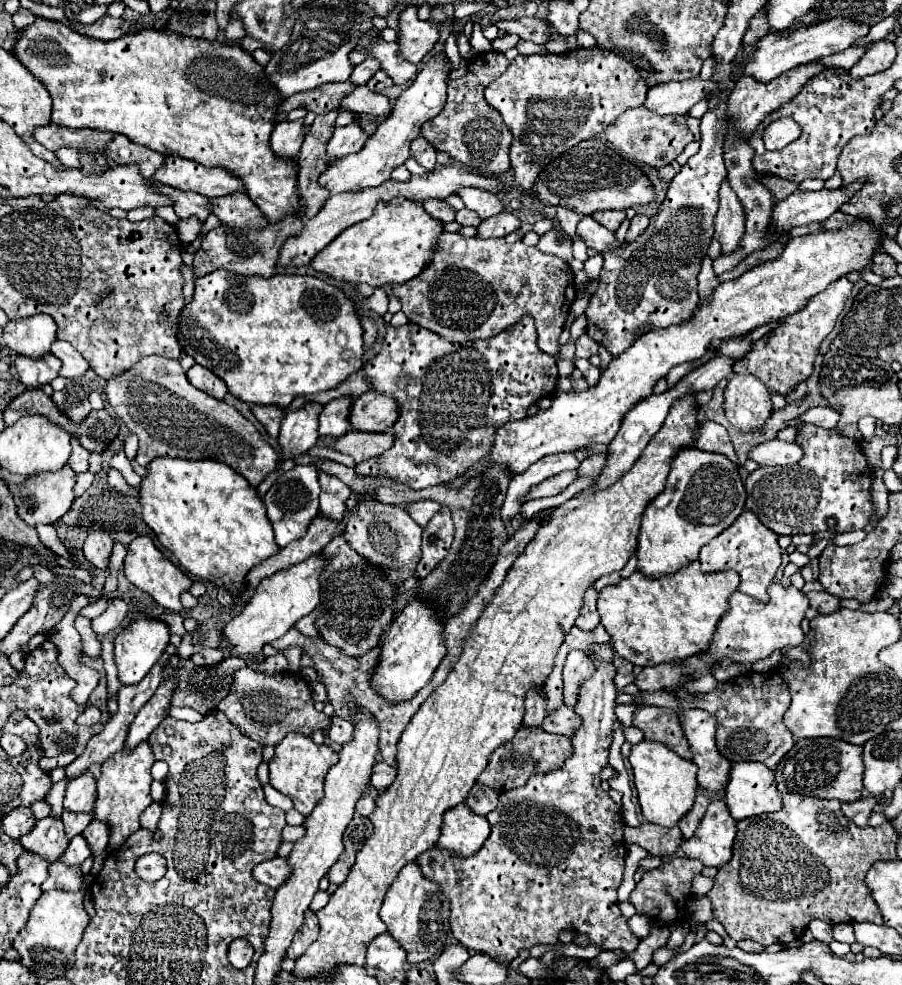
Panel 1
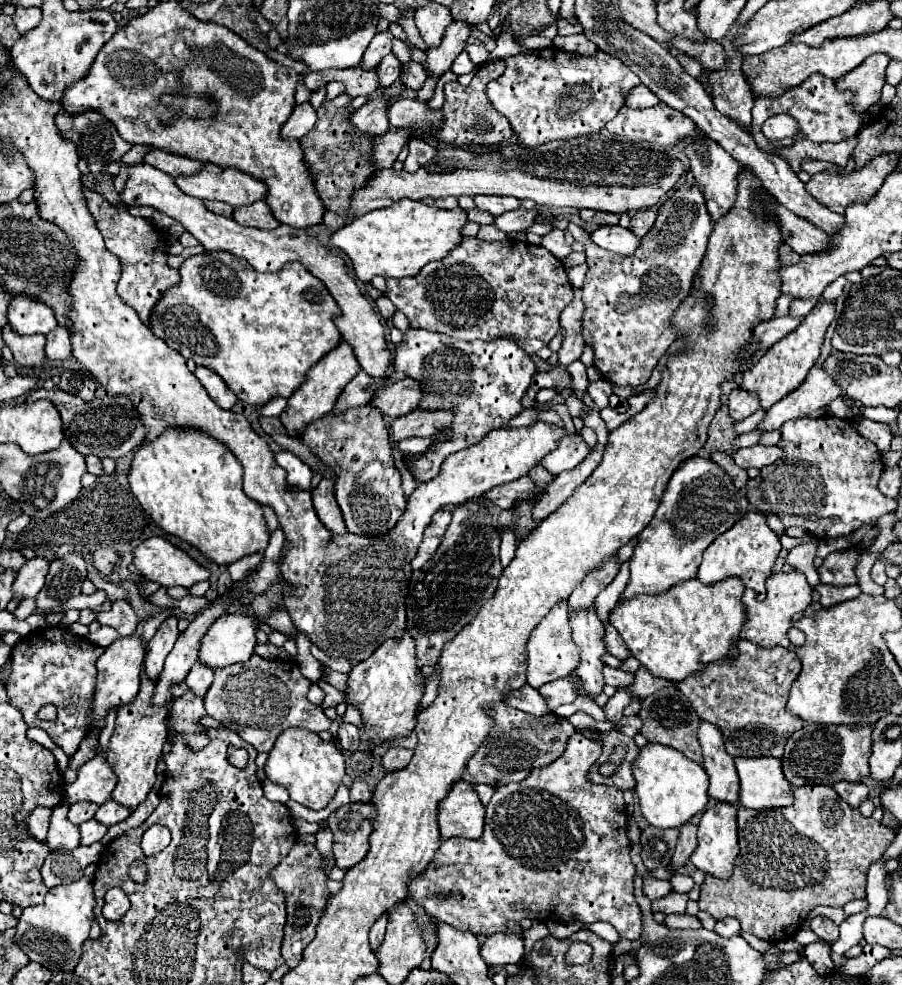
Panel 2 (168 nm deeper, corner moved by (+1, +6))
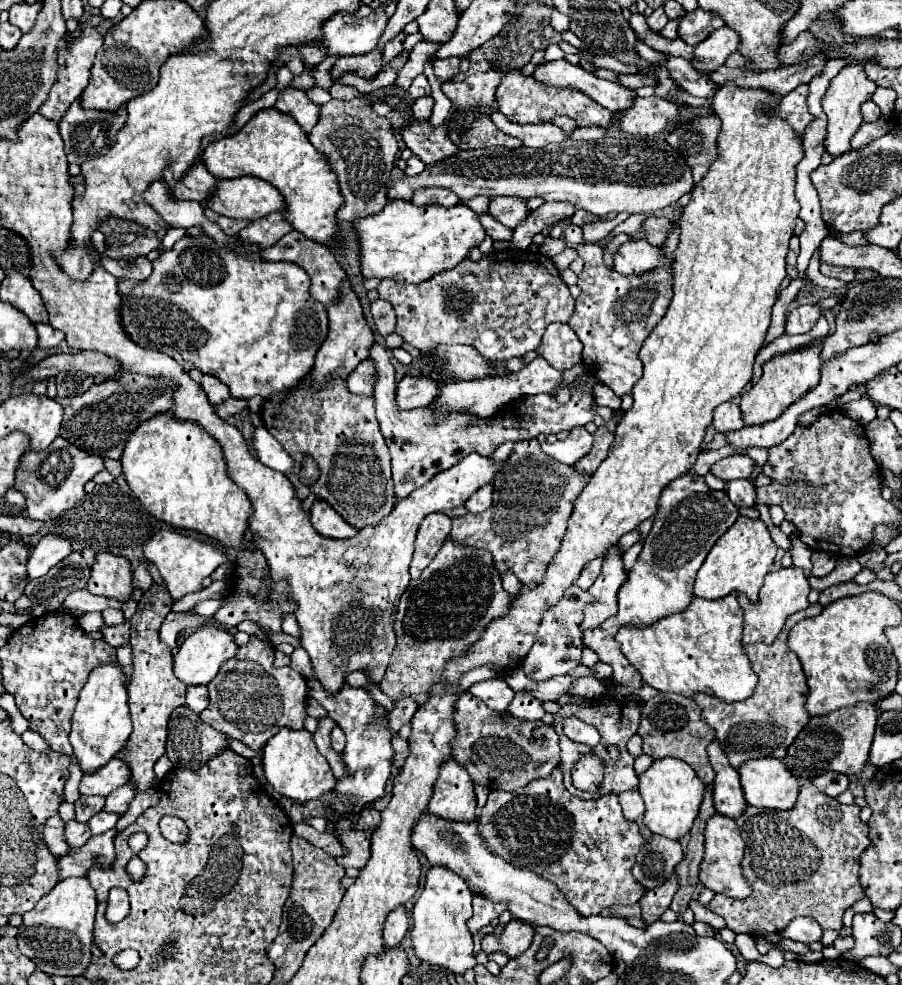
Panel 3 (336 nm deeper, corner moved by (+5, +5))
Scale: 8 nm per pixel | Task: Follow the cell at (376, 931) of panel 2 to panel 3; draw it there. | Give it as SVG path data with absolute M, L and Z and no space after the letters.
M405 907L393 909L387 915L387 921L383 925L383 939L385 939L387 947L395 947L397 945L395 937L405 937L407 929L409 929L409 923L407 923L407 911L405 911Z

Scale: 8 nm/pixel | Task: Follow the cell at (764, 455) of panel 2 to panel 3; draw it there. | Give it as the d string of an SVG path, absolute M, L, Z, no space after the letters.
M731 455L711 465L711 473L725 483L733 479L749 479L751 471L753 471L753 461L747 455Z

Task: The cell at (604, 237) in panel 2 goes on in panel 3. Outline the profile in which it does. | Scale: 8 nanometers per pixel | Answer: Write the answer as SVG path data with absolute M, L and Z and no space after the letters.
M647 241L623 243L615 253L615 271L621 275L643 275L665 263L665 255L659 247L649 245Z

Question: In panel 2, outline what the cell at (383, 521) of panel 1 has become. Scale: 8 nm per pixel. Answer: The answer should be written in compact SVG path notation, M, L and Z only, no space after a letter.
M363 406L355 410L347 410L347 414L341 414L335 418L333 414L327 414L319 422L313 422L301 440L311 446L311 450L323 460L327 468L321 468L325 476L331 476L333 472L337 474L335 478L335 496L339 502L339 508L343 512L347 530L353 534L365 534L365 536L383 536L389 530L393 530L399 522L399 518L405 512L407 498L401 488L401 476L393 464L391 456L391 444L387 442L387 424L383 416L373 408L373 406Z

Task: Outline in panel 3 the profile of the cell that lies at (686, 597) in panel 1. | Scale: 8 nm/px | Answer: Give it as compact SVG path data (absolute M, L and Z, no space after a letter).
M731 593L723 599L707 601L693 597L687 611L679 615L671 615L661 623L651 627L621 627L615 635L615 641L621 645L621 653L631 661L631 665L641 673L643 681L649 683L653 689L663 693L677 693L685 697L695 697L697 693L713 695L725 703L745 701L753 695L757 685L757 675L753 675L749 659L741 645L741 631L743 631L743 613L737 603L737 593Z

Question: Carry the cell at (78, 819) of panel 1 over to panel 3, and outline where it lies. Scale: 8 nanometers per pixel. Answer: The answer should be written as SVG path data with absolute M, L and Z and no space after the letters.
M79 797L75 803L75 819L87 823L95 813L99 813L105 805L105 797Z

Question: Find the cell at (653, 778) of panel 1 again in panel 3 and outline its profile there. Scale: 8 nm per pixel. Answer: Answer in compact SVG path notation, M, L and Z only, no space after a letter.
M657 759L641 777L639 777L639 793L647 805L643 823L655 835L663 835L667 839L685 837L693 821L699 813L699 805L703 801L705 785L697 777L697 773L679 759Z

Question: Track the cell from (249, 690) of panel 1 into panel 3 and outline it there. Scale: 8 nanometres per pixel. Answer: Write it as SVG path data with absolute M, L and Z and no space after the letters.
M251 637L241 645L233 659L219 667L217 677L207 685L209 707L201 713L203 723L215 731L225 733L231 739L245 743L249 749L261 749L281 729L303 729L307 681L291 667L275 667L275 649L259 639Z

